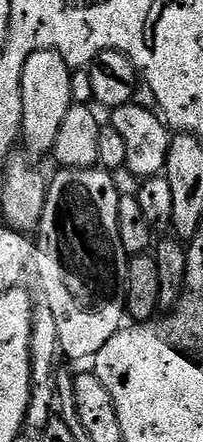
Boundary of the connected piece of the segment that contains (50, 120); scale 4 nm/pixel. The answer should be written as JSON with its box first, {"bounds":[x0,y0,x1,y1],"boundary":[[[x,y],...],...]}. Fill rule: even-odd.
{"bounds":[20,49,72,158],"boundary":[[[54,49],[36,51],[28,63],[24,63],[20,141],[21,144],[26,144],[25,152],[35,158],[42,157],[45,153],[46,156],[53,154],[56,135],[60,135],[60,123],[64,123],[64,115],[68,115],[72,104],[71,72],[66,60]]]}

